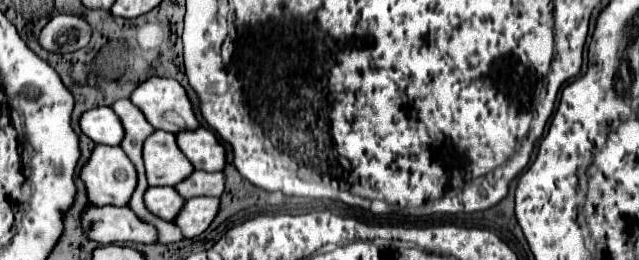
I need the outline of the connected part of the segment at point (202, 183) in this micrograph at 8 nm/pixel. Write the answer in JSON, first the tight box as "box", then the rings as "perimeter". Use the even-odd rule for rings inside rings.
{"box":[175,171,225,199],"perimeter":[[[193,171],[193,175],[189,175],[187,181],[181,181],[175,185],[177,193],[181,193],[181,197],[185,197],[185,199],[199,197],[199,195],[219,197],[223,193],[223,187],[225,187],[225,177],[221,171],[217,171],[217,173]]]}

